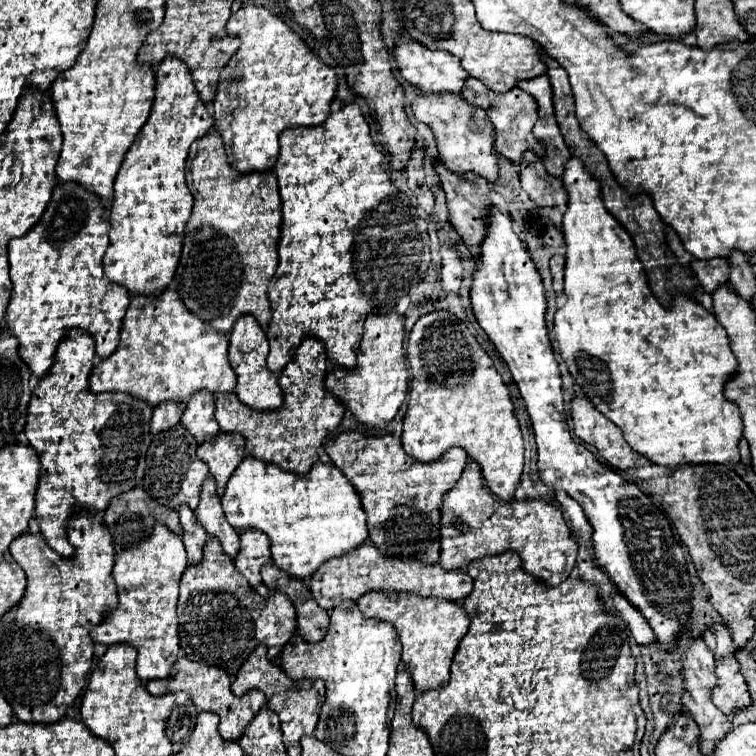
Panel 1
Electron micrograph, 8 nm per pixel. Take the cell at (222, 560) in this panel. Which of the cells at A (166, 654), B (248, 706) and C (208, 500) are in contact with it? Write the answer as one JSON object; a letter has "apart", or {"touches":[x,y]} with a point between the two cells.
{"A":{"touches":[176,611]},"B":{"touches":[208,664]},"C":{"touches":[221,546]}}

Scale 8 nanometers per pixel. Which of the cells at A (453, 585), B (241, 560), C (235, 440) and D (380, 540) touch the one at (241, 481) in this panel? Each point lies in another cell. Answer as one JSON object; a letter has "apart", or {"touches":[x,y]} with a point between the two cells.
{"A":{"touches":[335,557]},"B":{"touches":[266,536]},"C":{"touches":[232,474]},"D":{"touches":[358,494]}}

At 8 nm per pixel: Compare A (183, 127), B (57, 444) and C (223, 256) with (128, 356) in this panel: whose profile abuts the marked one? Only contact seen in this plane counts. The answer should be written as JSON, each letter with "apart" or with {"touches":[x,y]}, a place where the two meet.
{"A":{"touches":[149,295]},"B":{"touches":[114,391]},"C":{"touches":[195,314]}}

